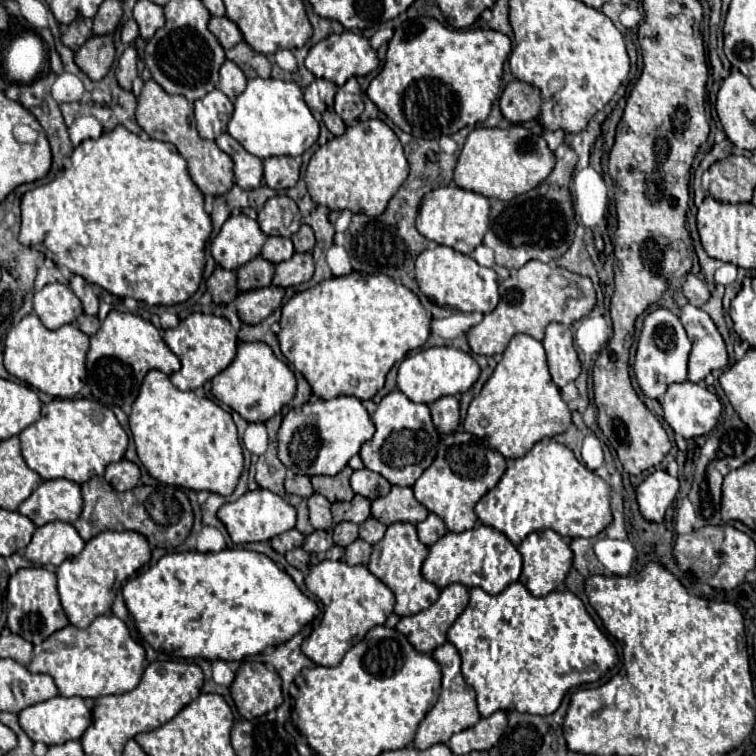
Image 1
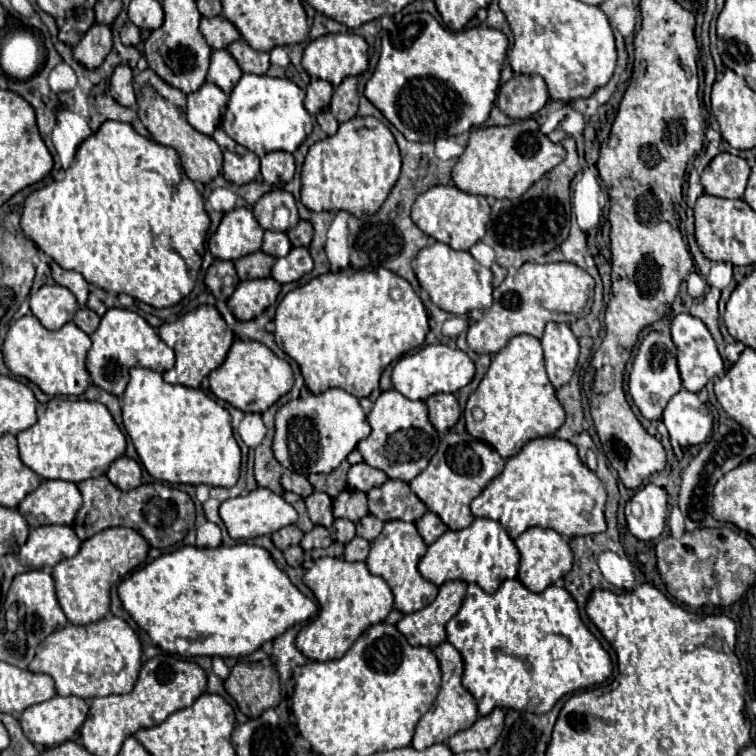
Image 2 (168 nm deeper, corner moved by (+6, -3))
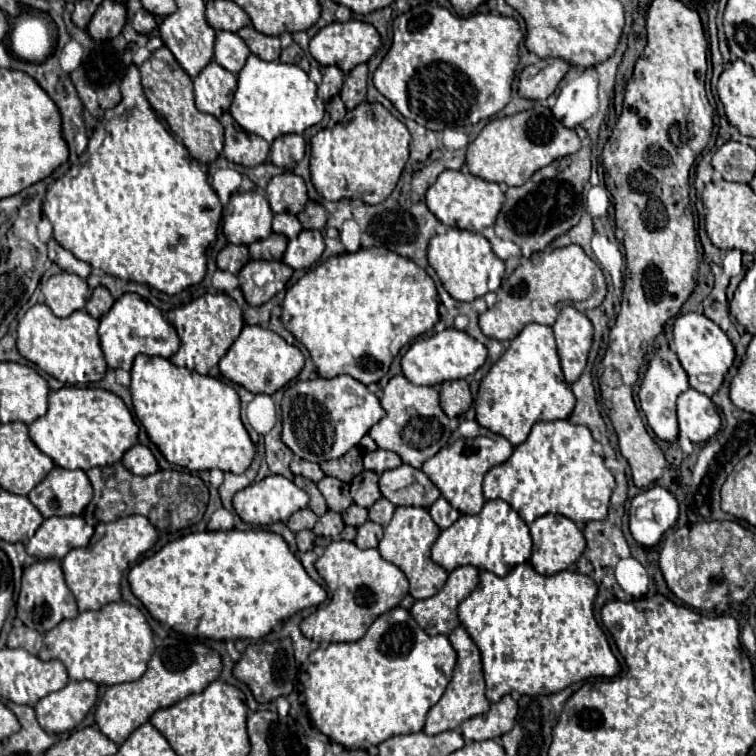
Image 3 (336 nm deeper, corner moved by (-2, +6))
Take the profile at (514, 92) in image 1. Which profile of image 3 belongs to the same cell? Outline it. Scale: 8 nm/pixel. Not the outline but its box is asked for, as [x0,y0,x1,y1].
[518,59,570,99]

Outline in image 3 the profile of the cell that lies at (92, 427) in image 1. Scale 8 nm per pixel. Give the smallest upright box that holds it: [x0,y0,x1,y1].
[30,387,138,471]

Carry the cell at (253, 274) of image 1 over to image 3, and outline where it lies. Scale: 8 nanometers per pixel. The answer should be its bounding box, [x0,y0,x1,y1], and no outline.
[248,233,288,261]

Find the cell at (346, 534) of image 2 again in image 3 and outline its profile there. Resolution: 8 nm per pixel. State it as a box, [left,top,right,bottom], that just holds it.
[342,503,368,527]

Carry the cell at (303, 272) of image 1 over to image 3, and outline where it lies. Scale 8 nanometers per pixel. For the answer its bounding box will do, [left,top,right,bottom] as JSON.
[282,231,324,269]

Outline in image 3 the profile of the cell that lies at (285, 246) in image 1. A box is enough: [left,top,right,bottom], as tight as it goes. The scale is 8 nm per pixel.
[272,213,302,239]

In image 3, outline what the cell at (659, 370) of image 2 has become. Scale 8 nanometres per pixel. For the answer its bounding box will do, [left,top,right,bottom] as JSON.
[638,347,690,441]

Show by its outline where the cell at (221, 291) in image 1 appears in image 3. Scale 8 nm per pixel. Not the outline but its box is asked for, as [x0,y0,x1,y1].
[216,245,250,275]

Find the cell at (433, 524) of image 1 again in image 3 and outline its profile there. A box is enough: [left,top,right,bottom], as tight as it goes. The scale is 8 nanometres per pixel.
[430,497,460,529]

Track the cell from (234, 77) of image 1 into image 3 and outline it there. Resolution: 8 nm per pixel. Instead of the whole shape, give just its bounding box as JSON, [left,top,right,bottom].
[214,31,250,75]

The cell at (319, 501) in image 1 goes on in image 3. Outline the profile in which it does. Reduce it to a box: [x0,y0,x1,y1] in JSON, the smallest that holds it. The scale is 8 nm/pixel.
[318,477,352,513]

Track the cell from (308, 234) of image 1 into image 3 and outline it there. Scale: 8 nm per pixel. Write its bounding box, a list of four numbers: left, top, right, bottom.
[298,201,328,229]

